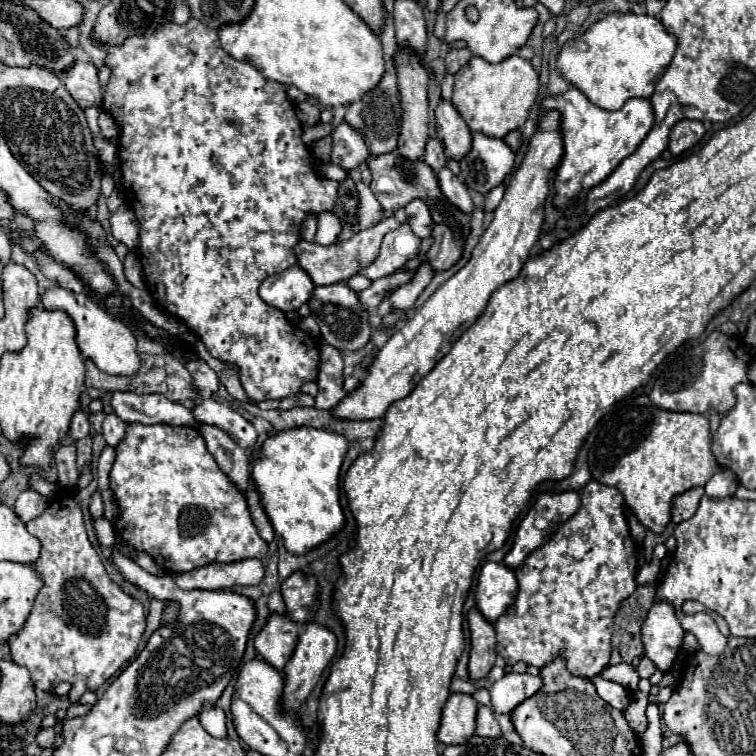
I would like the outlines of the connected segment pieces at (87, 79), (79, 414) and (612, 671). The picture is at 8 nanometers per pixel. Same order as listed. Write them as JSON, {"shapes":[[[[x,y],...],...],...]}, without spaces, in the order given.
{"shapes":[[[[75,60],[75,64],[63,72],[63,82],[81,108],[101,104],[101,84],[97,78],[97,68],[91,62]]],[[[79,408],[79,410],[73,414],[69,434],[71,434],[71,438],[73,438],[73,440],[79,440],[79,438],[83,438],[83,436],[87,436],[87,434],[89,434],[89,416],[87,416],[87,412],[85,412],[85,410],[81,410],[81,408]]],[[[617,664],[617,666],[607,666],[601,676],[605,680],[613,680],[617,684],[621,684],[623,688],[627,688],[629,692],[637,690],[637,682],[639,682],[639,674],[635,672],[633,666],[629,664]]]]}

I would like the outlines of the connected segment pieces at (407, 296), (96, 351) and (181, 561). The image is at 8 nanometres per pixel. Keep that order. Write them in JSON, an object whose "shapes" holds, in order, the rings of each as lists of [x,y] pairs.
{"shapes":[[[[423,262],[423,264],[419,266],[419,270],[415,272],[415,276],[413,276],[407,284],[399,286],[387,300],[383,300],[383,302],[379,304],[377,314],[379,314],[379,316],[387,316],[387,314],[393,312],[393,310],[407,310],[409,306],[413,306],[415,300],[417,300],[417,296],[419,296],[419,294],[427,288],[427,284],[431,282],[433,274],[435,274],[435,270],[431,268],[431,264]]],[[[55,286],[47,290],[47,294],[41,298],[41,304],[47,310],[63,310],[67,312],[77,328],[77,344],[81,348],[81,354],[95,362],[95,366],[107,374],[113,376],[131,376],[141,368],[141,358],[137,354],[137,340],[135,334],[127,324],[113,318],[99,302],[87,298],[85,294],[75,294],[71,290],[65,290],[61,286]]],[[[135,422],[127,424],[125,438],[117,444],[117,458],[109,480],[121,508],[115,532],[131,548],[151,554],[165,572],[191,572],[193,568],[211,562],[237,562],[245,558],[263,560],[267,556],[267,542],[257,534],[245,494],[217,466],[197,428],[175,428],[169,424],[145,426]]]]}

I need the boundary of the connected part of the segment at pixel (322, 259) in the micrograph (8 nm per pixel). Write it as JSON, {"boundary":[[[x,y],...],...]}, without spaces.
{"boundary":[[[387,216],[385,220],[381,220],[377,226],[355,234],[351,240],[341,242],[341,244],[331,244],[331,246],[319,246],[315,242],[307,242],[307,240],[299,240],[299,244],[295,244],[295,256],[297,256],[297,266],[303,268],[309,278],[313,280],[315,286],[327,286],[327,284],[335,284],[335,282],[345,282],[351,276],[363,272],[379,254],[379,246],[383,236],[389,230],[399,228],[401,222],[395,216]]]}

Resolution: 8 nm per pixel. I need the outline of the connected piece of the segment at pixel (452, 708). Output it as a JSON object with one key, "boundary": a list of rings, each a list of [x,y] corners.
{"boundary":[[[451,694],[441,716],[437,740],[445,746],[465,744],[475,734],[477,702],[471,694]]]}

